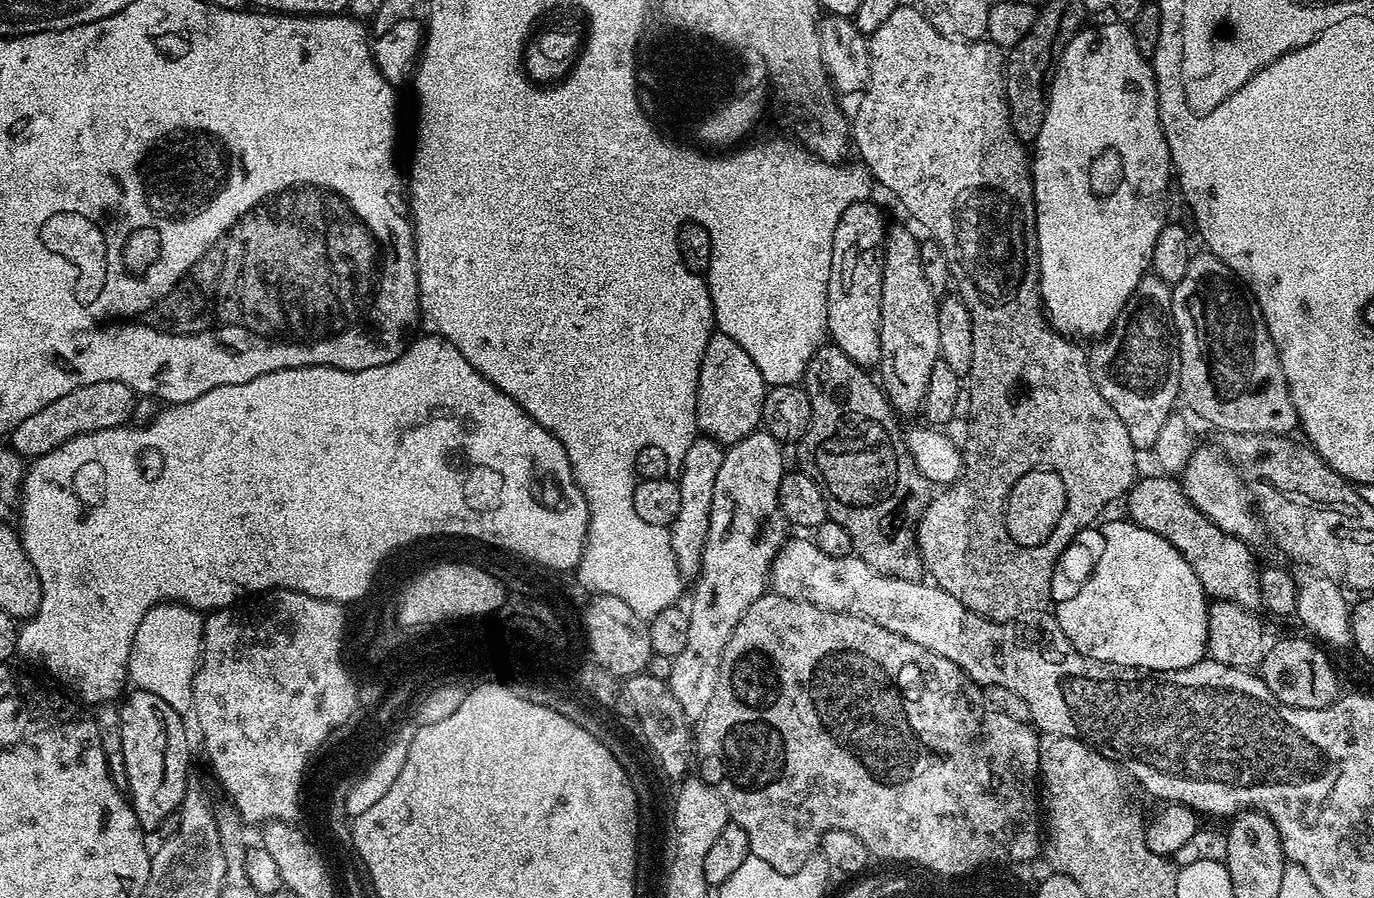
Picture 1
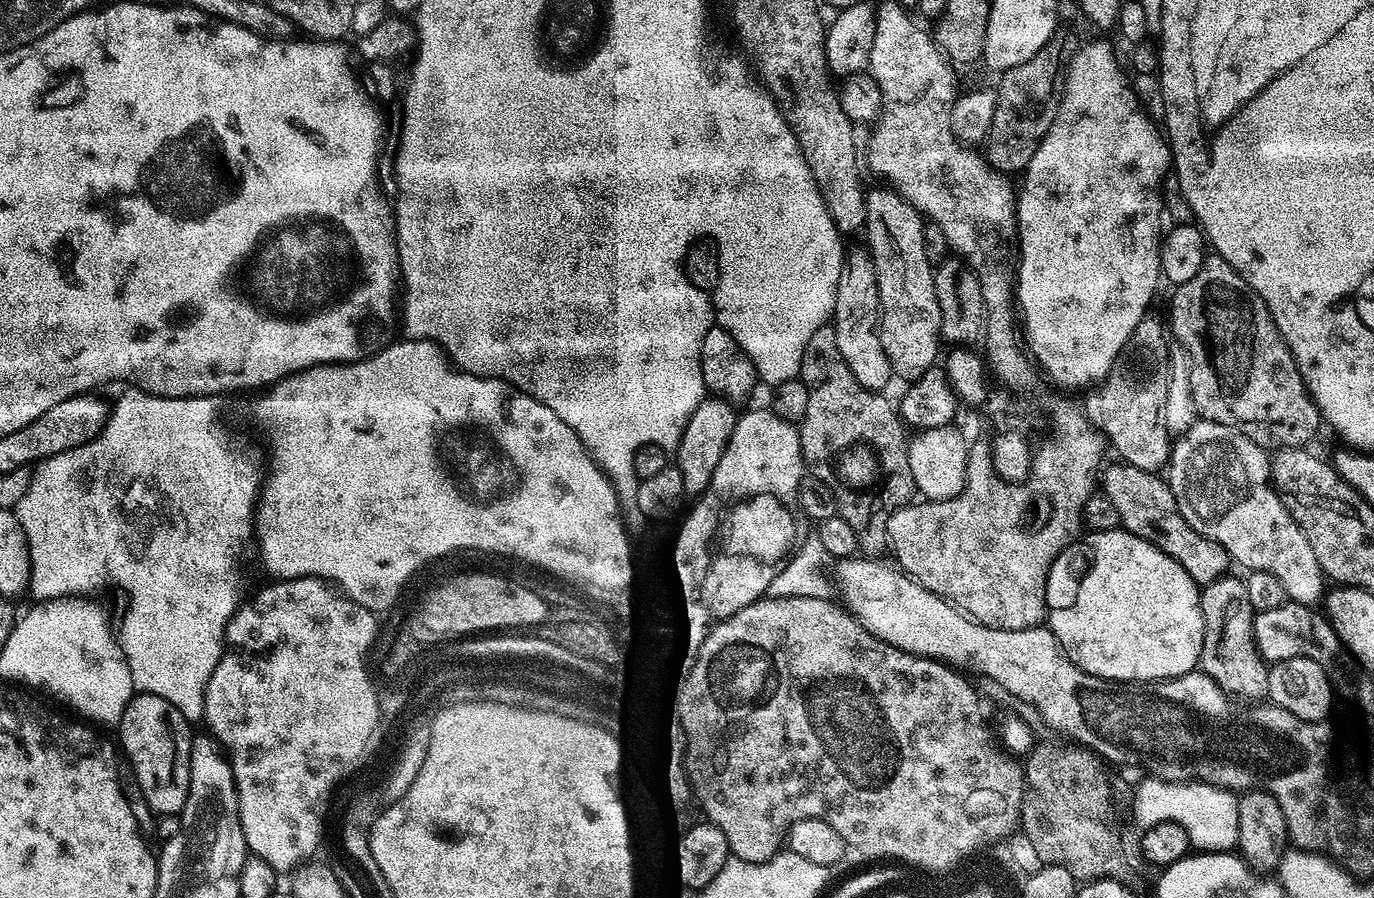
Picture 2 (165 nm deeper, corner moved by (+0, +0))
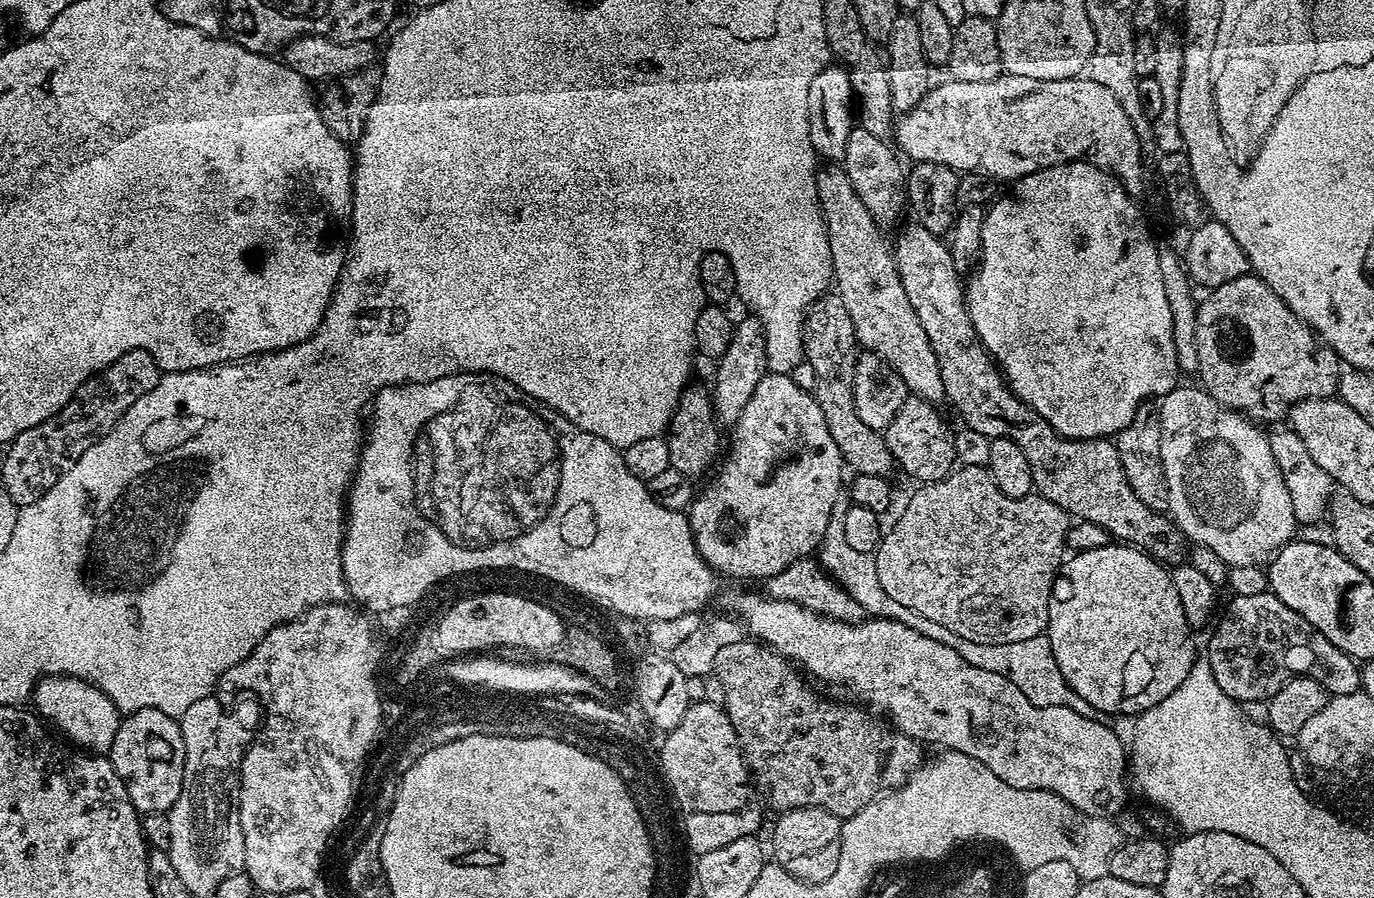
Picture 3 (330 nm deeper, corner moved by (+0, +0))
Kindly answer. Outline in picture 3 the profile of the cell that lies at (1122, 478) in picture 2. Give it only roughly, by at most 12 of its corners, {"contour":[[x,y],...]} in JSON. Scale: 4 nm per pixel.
{"contour":[[908,222],[902,290],[944,400],[1016,444],[1033,489],[1165,566],[1184,533],[1142,506],[1115,443],[1068,440],[976,338],[947,243]]}

